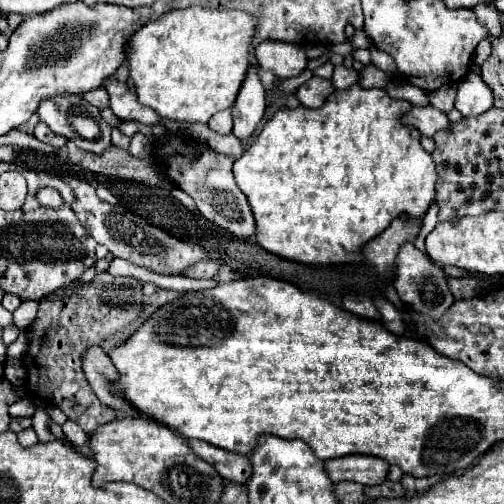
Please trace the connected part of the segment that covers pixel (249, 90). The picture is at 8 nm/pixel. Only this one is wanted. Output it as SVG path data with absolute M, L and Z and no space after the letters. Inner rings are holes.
M252 66L252 70L248 70L248 76L242 84L242 90L238 94L236 104L232 106L232 116L234 116L234 130L232 134L246 144L252 134L256 132L256 128L260 126L264 112L266 112L266 90L258 78L256 68Z

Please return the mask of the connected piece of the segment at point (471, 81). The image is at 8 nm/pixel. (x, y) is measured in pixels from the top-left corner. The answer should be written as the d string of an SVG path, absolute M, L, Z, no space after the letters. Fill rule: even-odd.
M468 72L458 82L458 96L454 106L462 116L478 116L492 108L492 90L478 74Z

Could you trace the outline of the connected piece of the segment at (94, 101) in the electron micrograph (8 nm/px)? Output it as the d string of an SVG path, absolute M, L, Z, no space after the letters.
M100 86L96 90L88 90L88 94L82 94L82 96L92 106L100 106L100 108L106 108L108 106L108 92L106 92L104 86Z

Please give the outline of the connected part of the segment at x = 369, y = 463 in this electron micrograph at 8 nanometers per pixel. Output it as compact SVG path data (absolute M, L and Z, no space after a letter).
M360 454L326 462L326 472L332 482L354 480L364 486L378 486L386 480L388 470L390 466L382 458L360 456Z

